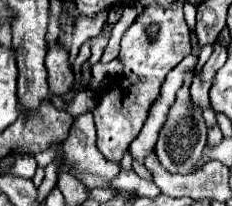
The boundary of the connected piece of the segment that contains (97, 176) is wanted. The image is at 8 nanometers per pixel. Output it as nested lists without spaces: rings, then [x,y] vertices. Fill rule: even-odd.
[[[84,113],[84,115],[80,115],[80,117],[74,119],[74,125],[70,129],[70,135],[64,141],[64,163],[72,165],[74,175],[78,179],[82,179],[82,183],[86,187],[108,187],[110,179],[118,175],[120,165],[110,163],[108,159],[104,159],[104,155],[96,147],[96,127],[94,127],[92,113]]]

